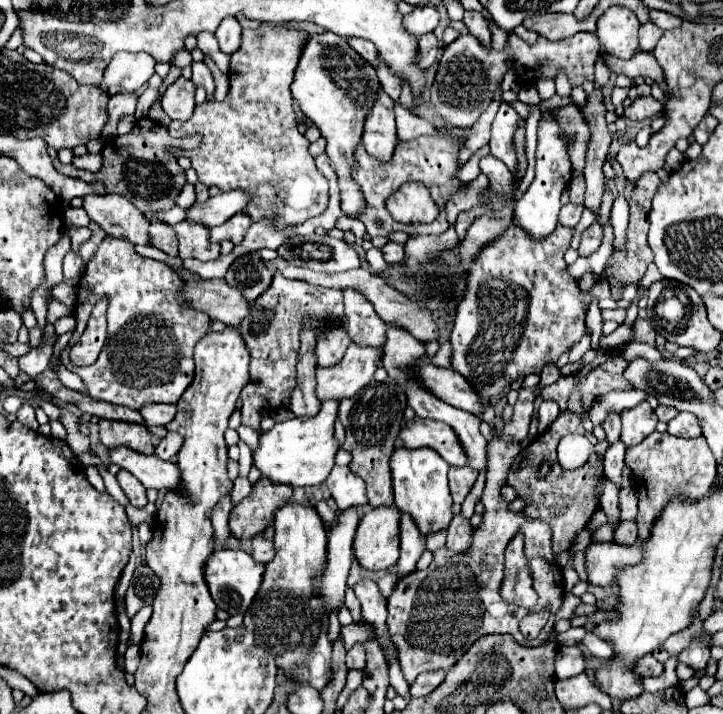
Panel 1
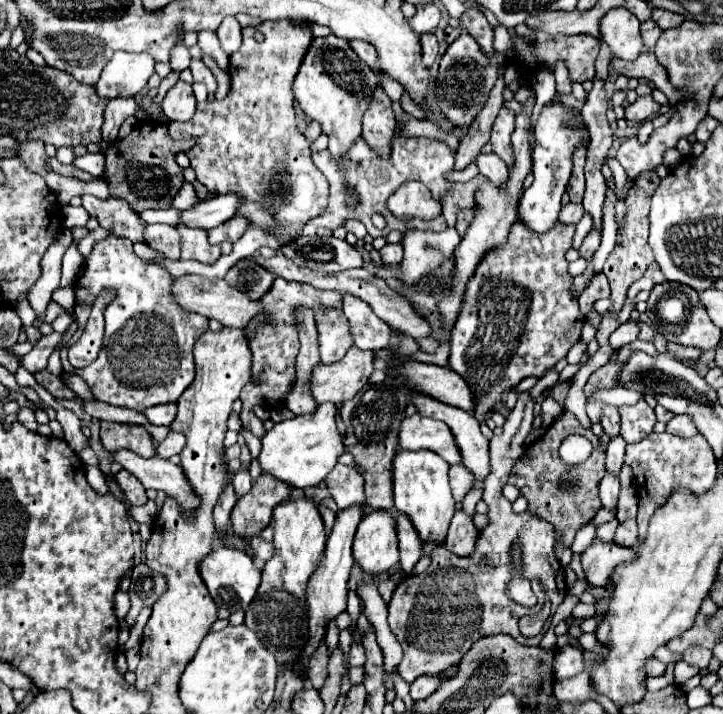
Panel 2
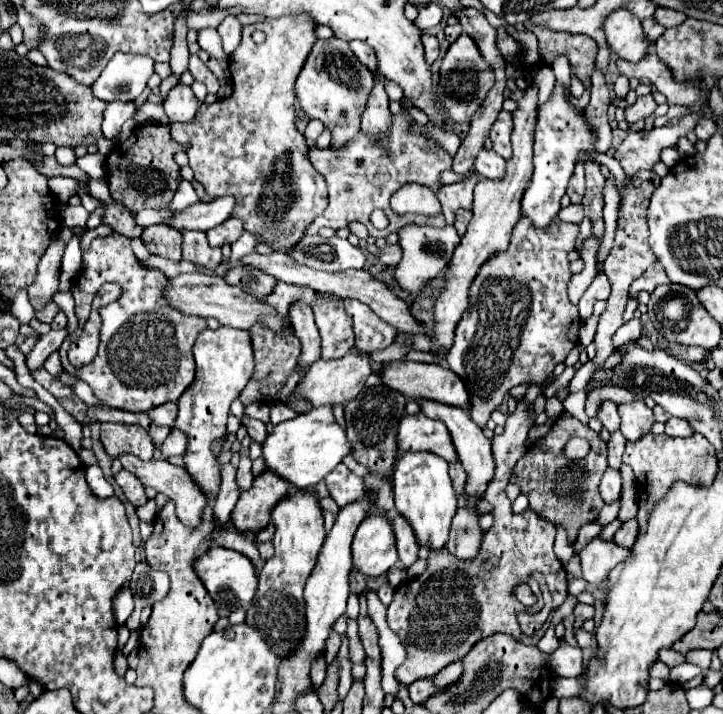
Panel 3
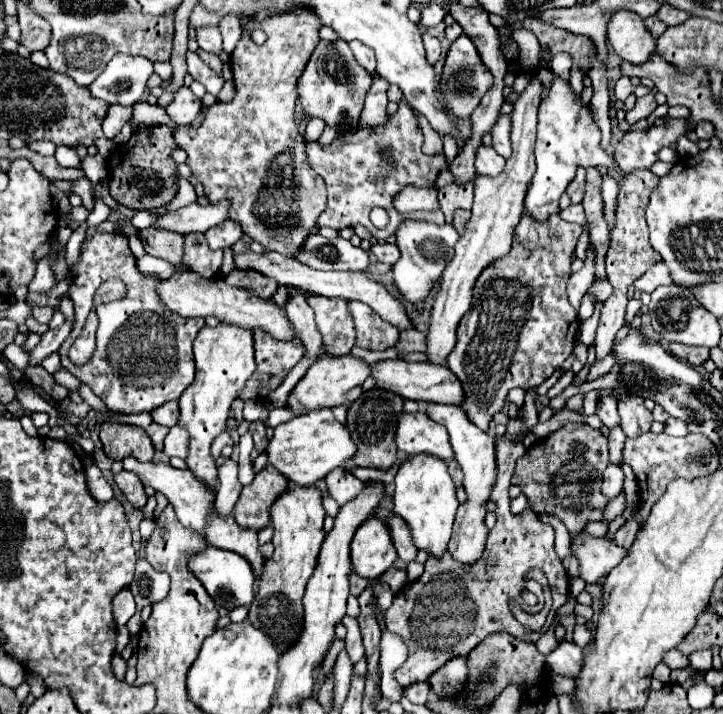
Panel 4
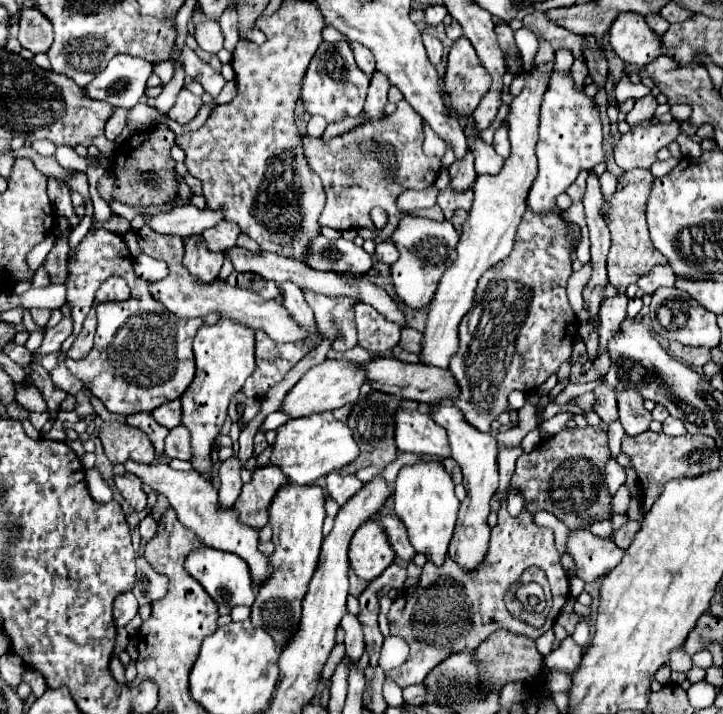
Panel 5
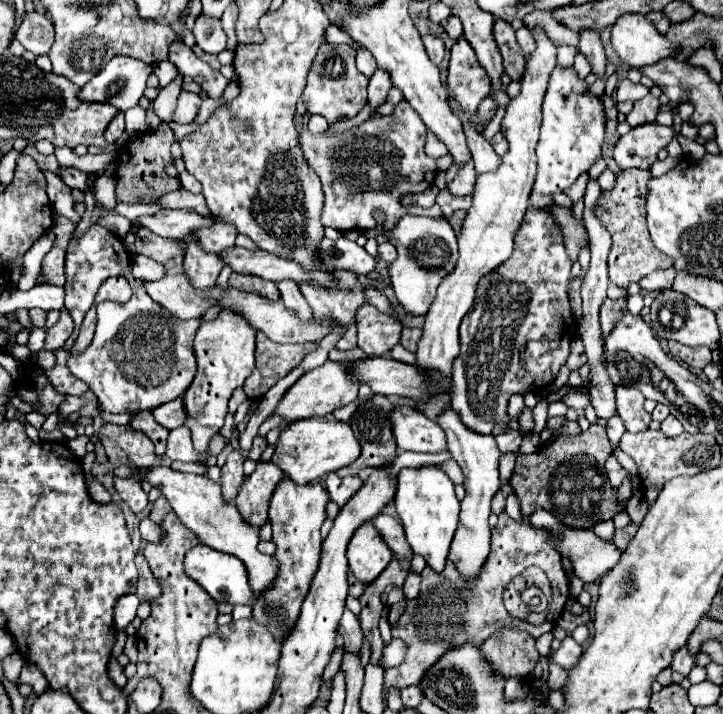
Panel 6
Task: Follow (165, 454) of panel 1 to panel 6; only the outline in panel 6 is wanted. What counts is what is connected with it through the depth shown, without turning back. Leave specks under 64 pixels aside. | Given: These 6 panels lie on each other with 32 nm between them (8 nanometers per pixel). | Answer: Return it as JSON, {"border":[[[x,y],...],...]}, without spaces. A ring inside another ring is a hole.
{"border":[[[178,426],[170,430],[168,442],[166,442],[166,456],[170,460],[196,462],[196,450],[190,444],[190,432],[186,426]]]}

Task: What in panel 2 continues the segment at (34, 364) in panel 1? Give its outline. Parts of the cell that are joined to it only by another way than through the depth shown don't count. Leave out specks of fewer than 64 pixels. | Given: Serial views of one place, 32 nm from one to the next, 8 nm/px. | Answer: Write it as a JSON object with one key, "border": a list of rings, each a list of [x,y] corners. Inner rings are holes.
{"border":[[[52,332],[50,336],[42,336],[40,342],[32,348],[32,352],[28,352],[26,356],[20,358],[20,364],[22,364],[28,372],[32,372],[32,374],[44,370],[46,364],[48,364],[50,354],[52,354],[54,348],[60,344],[60,338],[62,338],[62,334],[56,334],[56,332]]]}

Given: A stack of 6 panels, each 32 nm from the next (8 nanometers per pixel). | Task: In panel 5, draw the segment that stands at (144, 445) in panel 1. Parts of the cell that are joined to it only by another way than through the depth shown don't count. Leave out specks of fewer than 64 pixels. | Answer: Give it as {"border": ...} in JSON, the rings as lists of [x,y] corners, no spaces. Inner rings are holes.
{"border":[[[104,422],[98,432],[104,452],[112,464],[136,460],[150,464],[156,458],[154,446],[146,432],[120,422]]]}

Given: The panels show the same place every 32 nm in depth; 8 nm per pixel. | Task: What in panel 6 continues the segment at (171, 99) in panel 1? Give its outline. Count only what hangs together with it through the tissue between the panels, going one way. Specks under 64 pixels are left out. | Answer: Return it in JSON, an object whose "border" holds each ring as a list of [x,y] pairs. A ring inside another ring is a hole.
{"border":[[[182,90],[180,96],[178,96],[178,106],[176,106],[174,114],[172,114],[172,120],[178,122],[178,124],[192,122],[196,118],[198,110],[200,110],[200,104],[202,104],[202,98],[198,94]]]}

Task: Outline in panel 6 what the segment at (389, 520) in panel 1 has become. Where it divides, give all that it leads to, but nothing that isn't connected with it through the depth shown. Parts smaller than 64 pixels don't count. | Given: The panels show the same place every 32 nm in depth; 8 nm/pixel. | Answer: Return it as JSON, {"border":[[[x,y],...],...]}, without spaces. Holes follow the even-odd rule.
{"border":[[[372,522],[362,524],[348,544],[348,566],[360,582],[370,584],[390,564],[392,550]]]}

